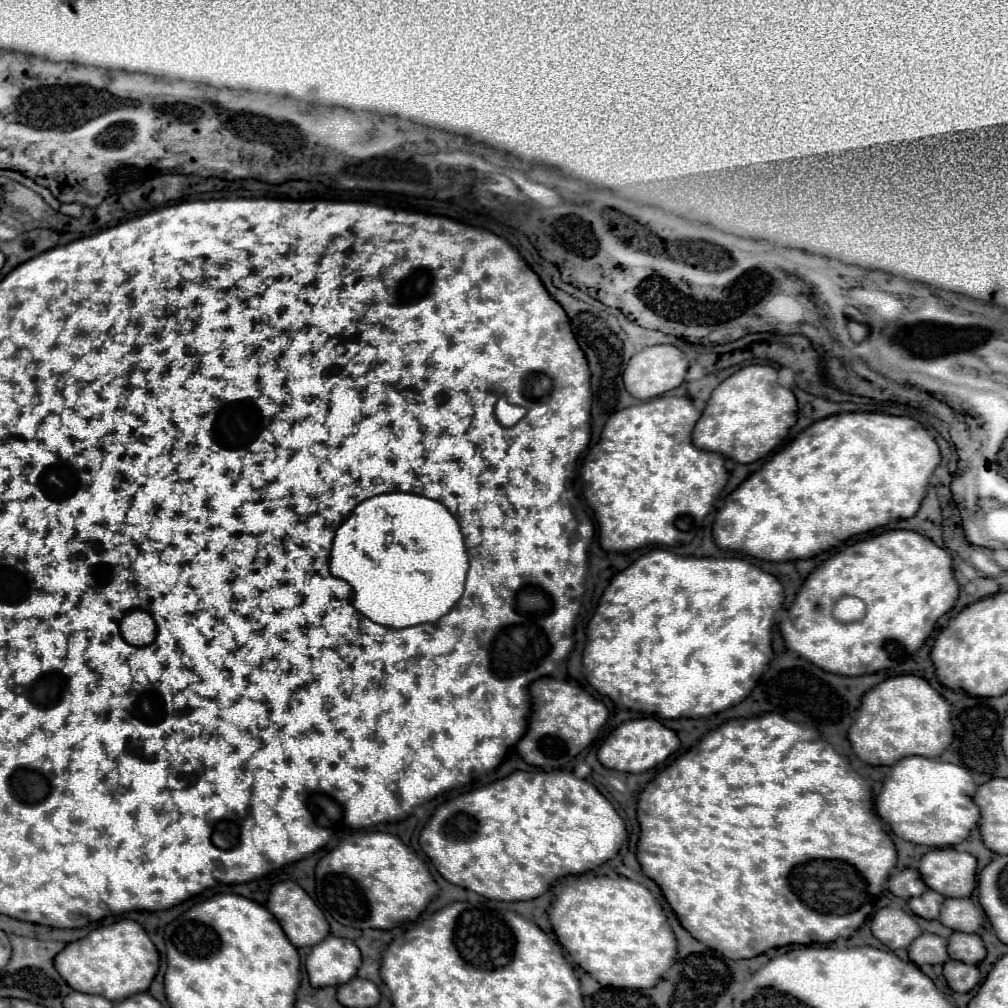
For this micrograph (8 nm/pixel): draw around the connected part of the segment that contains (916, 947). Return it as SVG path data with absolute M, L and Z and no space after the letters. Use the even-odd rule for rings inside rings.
M923 932L909 948L909 960L917 966L923 964L943 964L949 956L947 956L947 940L937 936L937 934L929 934Z

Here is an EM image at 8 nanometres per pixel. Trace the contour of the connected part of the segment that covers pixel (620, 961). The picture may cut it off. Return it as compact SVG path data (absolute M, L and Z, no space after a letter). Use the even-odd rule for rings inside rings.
M625 876L581 878L563 884L549 920L571 958L599 984L613 988L653 988L673 966L677 942L653 894Z

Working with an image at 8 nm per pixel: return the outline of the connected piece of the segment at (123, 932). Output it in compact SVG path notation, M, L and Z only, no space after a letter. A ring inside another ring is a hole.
M123 918L109 926L99 926L85 938L67 944L55 956L55 968L73 990L85 994L101 994L103 998L115 1002L149 988L159 968L159 954L147 932L137 922Z

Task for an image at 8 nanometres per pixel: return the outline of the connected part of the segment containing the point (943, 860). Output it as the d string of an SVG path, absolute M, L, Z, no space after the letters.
M955 848L929 850L919 862L923 882L947 898L967 898L975 888L977 860Z

